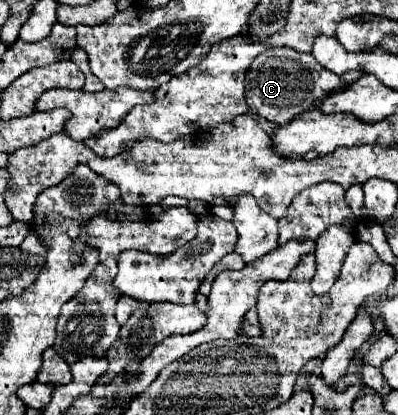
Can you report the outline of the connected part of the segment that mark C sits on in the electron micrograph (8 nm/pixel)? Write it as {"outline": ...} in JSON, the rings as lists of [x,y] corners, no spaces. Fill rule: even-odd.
{"outline":[[[284,47],[268,49],[260,57],[256,57],[246,79],[246,103],[258,117],[264,117],[274,125],[286,125],[290,117],[308,111],[316,99],[338,87],[340,81],[336,73],[322,69],[322,65],[318,65],[318,61],[314,61],[310,53],[298,53]]]}

